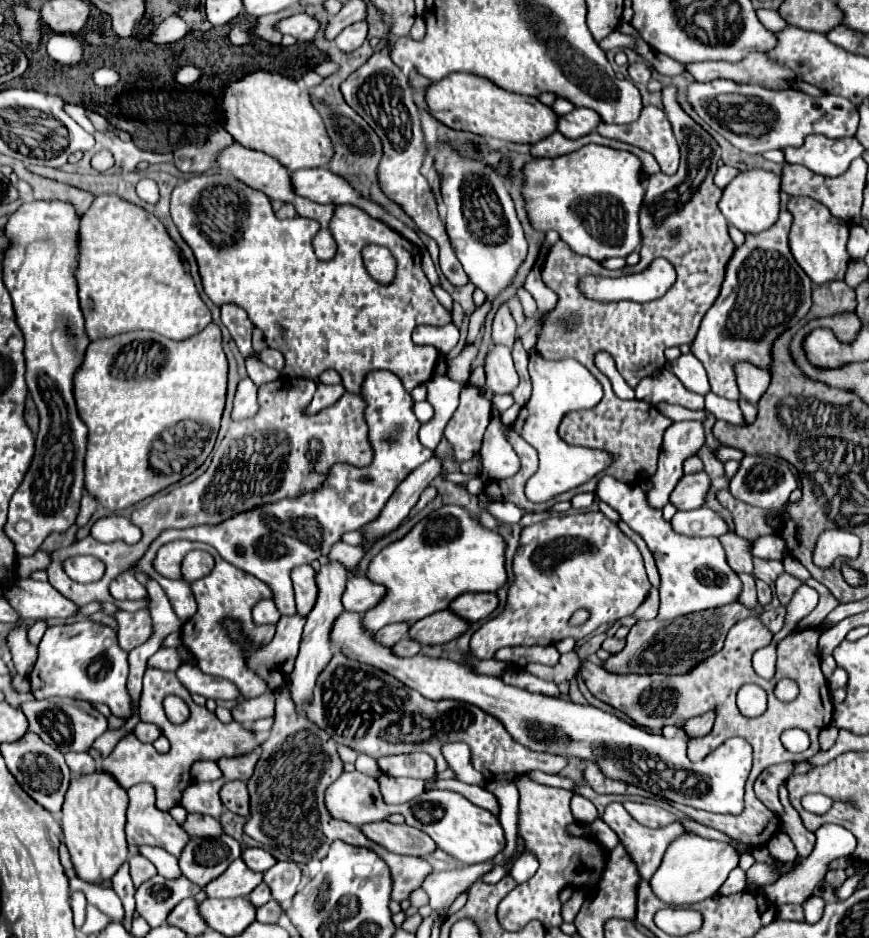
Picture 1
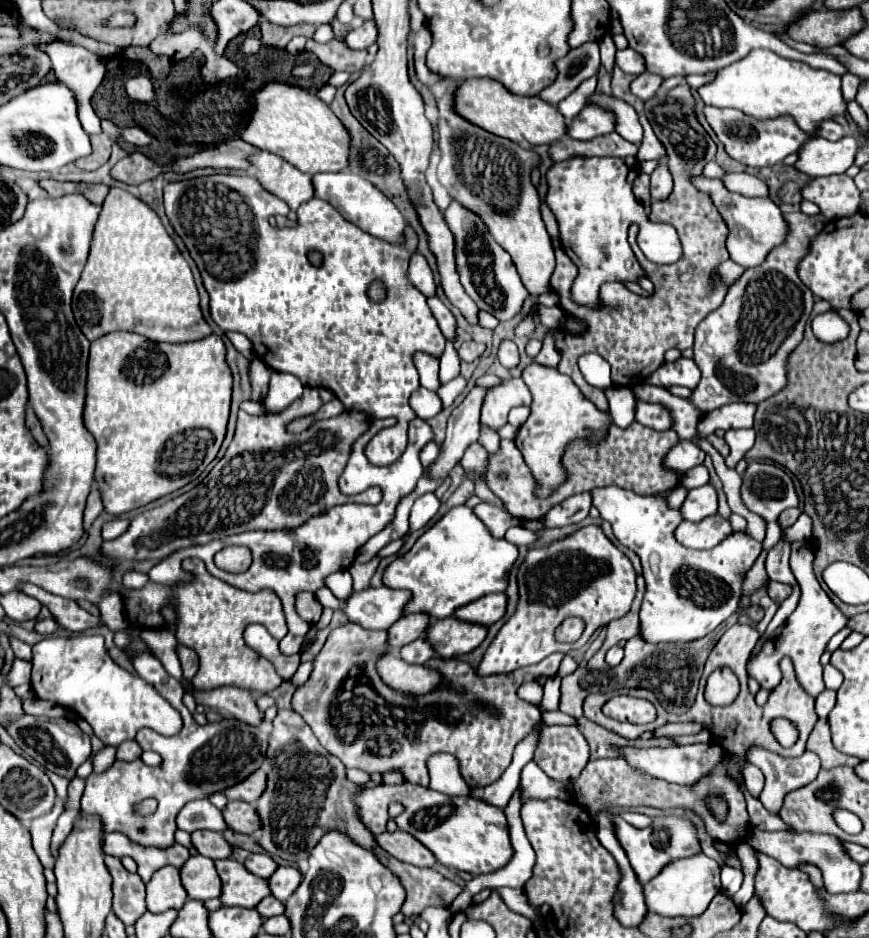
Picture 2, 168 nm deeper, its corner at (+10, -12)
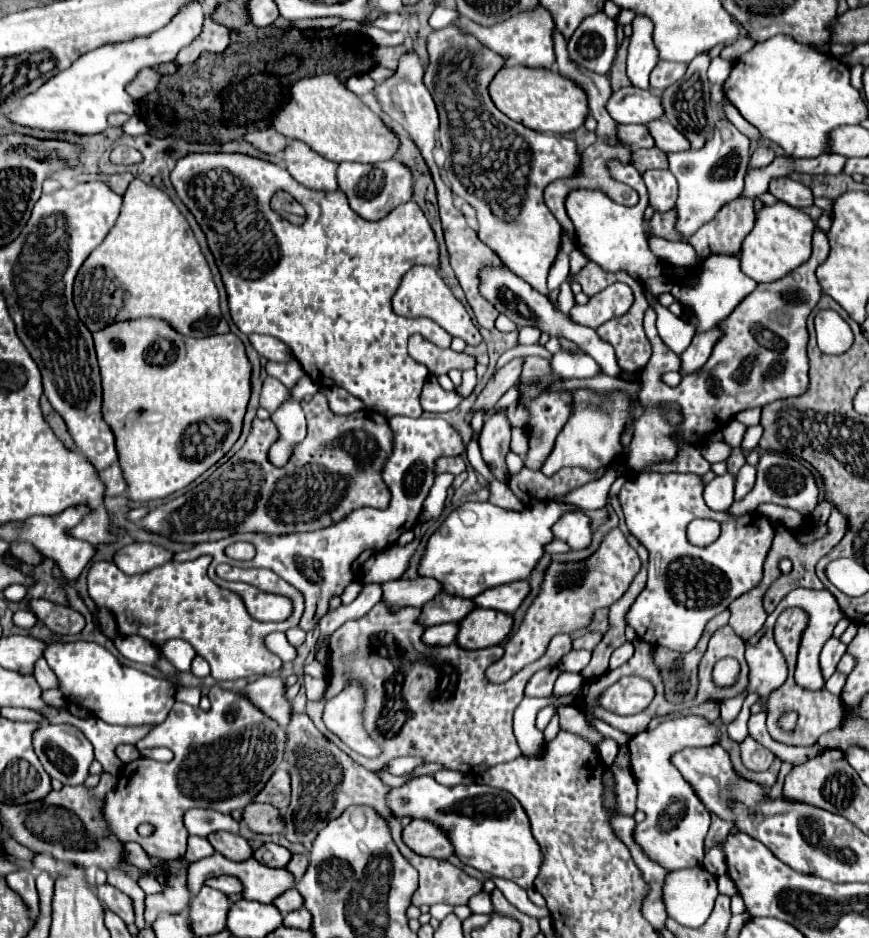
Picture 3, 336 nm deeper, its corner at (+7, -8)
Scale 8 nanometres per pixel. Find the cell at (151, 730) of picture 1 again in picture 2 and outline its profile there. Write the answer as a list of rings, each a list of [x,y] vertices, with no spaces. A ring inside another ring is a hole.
[[[135,740],[131,742],[123,742],[121,746],[117,746],[117,760],[125,760],[125,762],[131,762],[131,760],[137,760],[141,756],[141,748]]]

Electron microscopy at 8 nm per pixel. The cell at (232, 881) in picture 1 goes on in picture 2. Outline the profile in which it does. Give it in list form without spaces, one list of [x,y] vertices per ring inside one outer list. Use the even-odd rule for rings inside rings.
[[[231,858],[217,860],[215,868],[219,874],[223,874],[221,902],[225,906],[255,908],[257,902],[261,902],[265,896],[271,894],[269,880],[257,878],[241,862],[235,862]]]

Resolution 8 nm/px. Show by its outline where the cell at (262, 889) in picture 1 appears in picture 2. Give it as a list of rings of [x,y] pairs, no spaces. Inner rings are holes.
[[[267,896],[267,898],[263,898],[263,900],[259,902],[257,910],[259,910],[259,914],[263,914],[263,918],[271,918],[271,916],[283,914],[283,912],[285,912],[285,904],[279,902],[279,900],[273,898],[273,896]]]

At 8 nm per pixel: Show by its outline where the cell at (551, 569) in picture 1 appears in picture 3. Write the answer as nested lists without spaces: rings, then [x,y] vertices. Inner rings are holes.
[[[612,528],[602,538],[598,550],[586,560],[578,560],[578,562],[552,560],[544,572],[540,592],[532,600],[528,612],[524,614],[518,632],[504,644],[504,656],[488,666],[486,678],[496,684],[506,682],[518,670],[542,658],[544,652],[548,650],[550,640],[556,634],[560,632],[572,634],[574,630],[588,628],[598,608],[608,608],[624,596],[638,570],[640,570],[640,558],[618,528]]]

